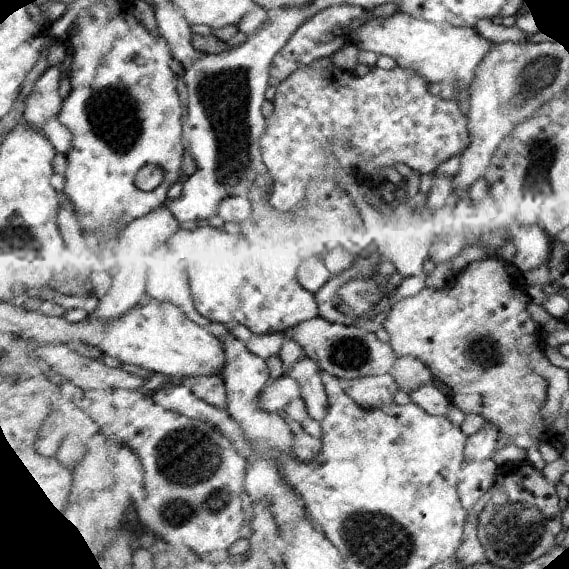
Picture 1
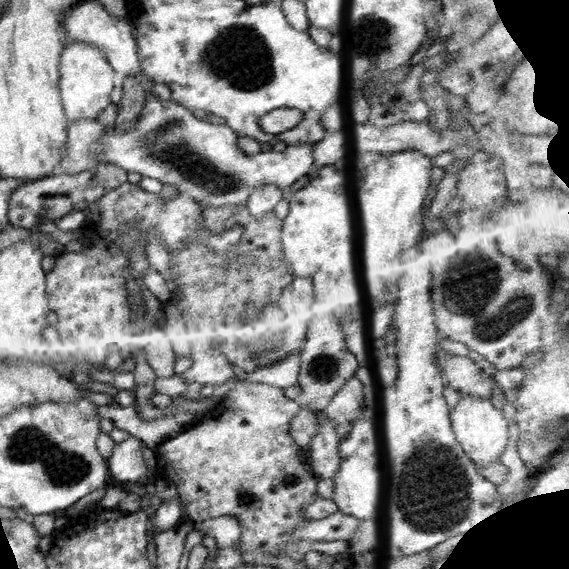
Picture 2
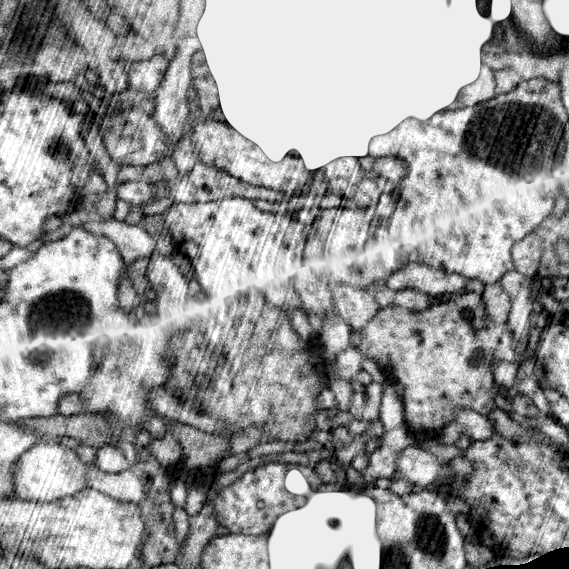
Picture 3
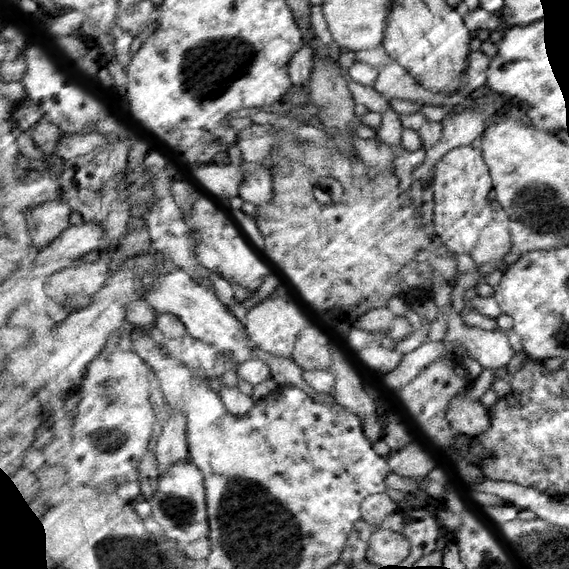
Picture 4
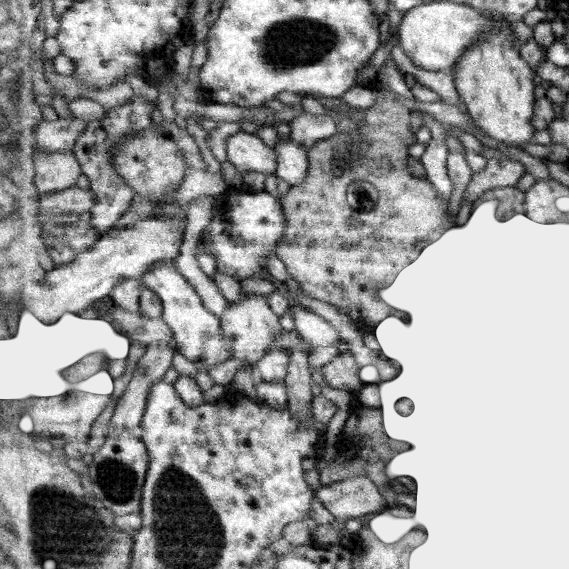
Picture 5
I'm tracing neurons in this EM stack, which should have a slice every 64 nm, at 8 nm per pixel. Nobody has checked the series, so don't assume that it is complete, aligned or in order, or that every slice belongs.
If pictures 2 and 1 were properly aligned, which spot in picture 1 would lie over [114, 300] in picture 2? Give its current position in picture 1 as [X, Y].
[384, 136]

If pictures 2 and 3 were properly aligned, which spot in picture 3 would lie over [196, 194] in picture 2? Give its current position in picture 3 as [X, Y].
[171, 380]

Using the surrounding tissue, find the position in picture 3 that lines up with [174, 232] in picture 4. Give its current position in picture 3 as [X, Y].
[204, 189]

